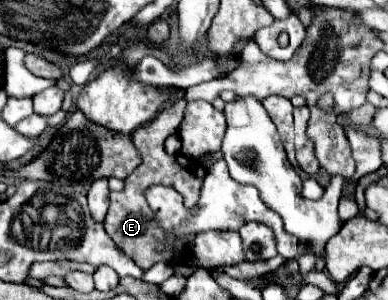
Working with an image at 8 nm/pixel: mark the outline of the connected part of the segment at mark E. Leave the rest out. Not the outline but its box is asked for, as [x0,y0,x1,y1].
[105,98,205,270]

